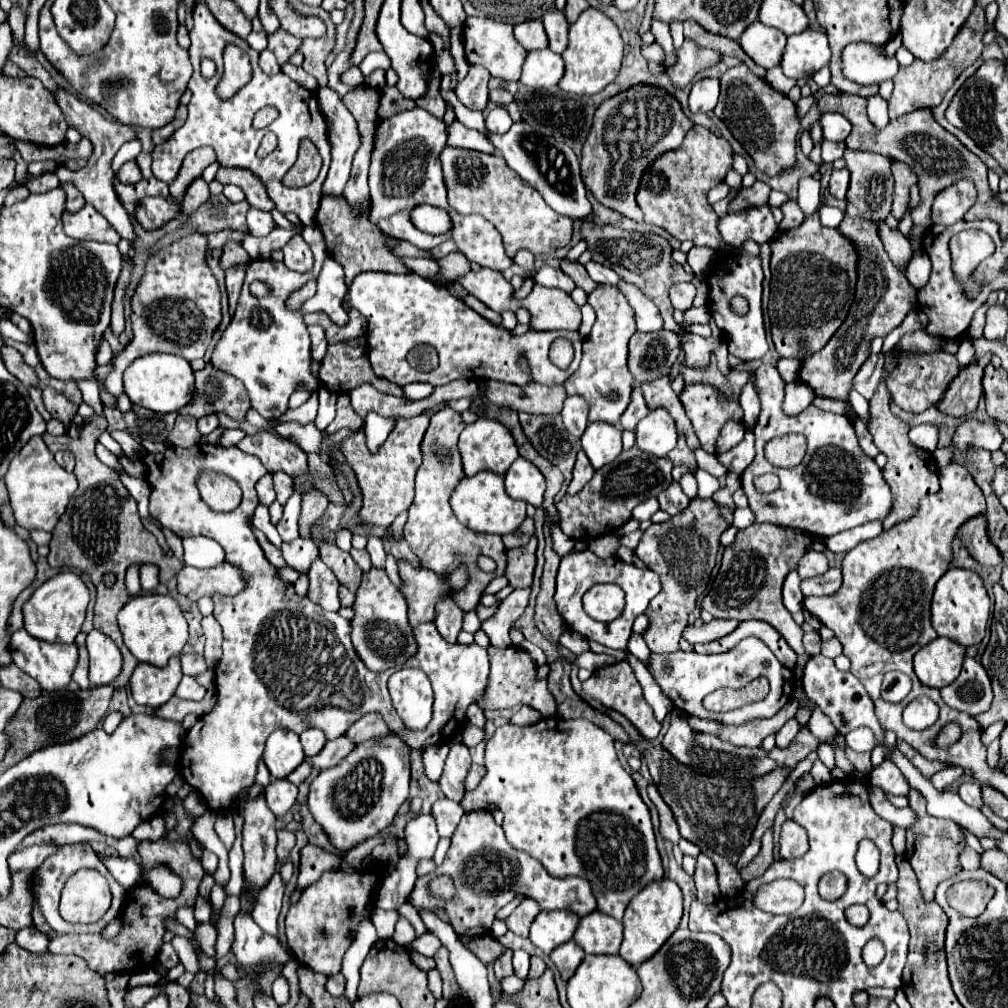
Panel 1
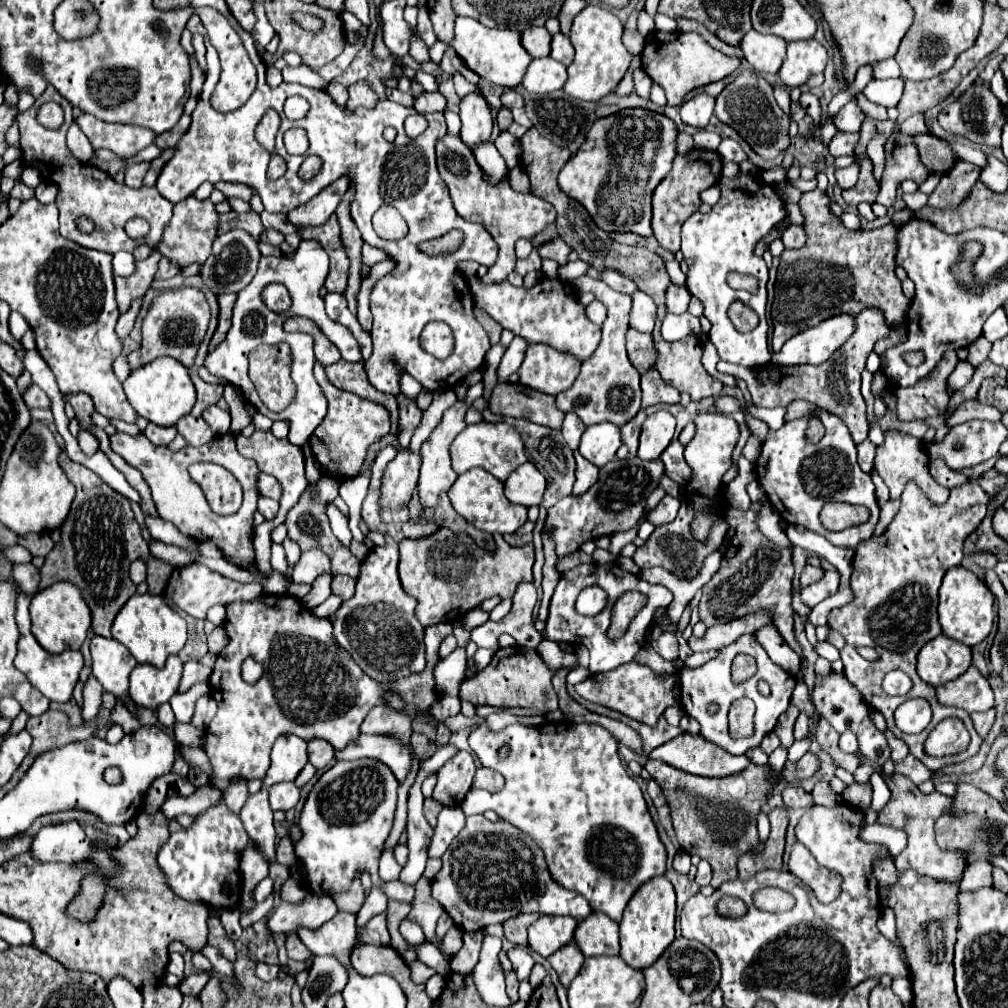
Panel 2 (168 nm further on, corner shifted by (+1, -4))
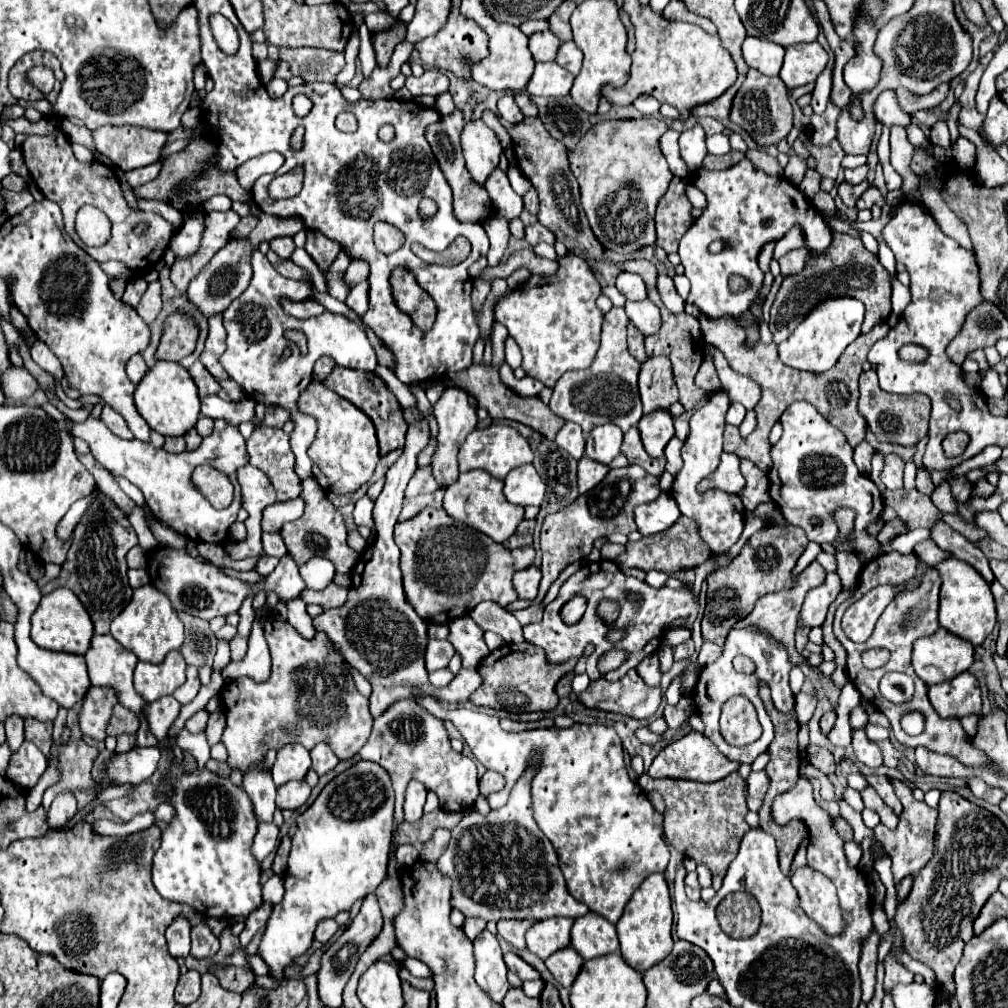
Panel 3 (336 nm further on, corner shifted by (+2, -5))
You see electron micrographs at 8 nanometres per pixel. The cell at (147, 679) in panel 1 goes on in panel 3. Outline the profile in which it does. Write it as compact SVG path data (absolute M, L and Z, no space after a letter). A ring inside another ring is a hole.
M171 650L161 664L139 662L135 668L135 690L145 702L155 702L167 694L173 694L183 682L185 662L177 650Z

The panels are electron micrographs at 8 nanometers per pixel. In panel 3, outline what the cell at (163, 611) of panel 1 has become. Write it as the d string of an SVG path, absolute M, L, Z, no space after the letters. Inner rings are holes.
M145 584L133 592L133 598L127 604L127 608L111 622L111 636L119 640L123 648L135 652L139 660L151 664L161 664L167 652L181 648L185 638L183 624L177 612L171 608L169 598L163 592L159 592L153 584Z

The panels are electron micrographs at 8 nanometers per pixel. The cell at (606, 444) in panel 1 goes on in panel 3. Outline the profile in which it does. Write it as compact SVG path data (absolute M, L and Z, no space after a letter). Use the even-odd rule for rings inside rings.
M611 424L595 426L587 438L585 452L593 460L609 464L621 452L621 442L623 442L623 432L619 430L619 426Z

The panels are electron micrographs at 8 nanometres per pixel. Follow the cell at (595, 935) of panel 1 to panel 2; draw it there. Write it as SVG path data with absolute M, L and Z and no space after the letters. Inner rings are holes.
M590 913L578 923L574 939L584 957L618 955L618 923L604 913Z

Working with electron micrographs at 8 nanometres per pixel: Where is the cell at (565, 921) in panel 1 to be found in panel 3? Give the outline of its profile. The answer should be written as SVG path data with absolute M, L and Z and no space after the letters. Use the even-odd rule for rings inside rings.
M547 918L535 922L527 932L527 948L541 960L545 960L553 952L569 944L571 926L573 926L571 918Z

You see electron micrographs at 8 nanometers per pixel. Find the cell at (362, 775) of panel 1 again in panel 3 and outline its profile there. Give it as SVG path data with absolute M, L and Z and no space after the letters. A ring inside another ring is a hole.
M361 760L333 778L317 800L297 818L289 866L283 876L285 894L283 900L273 906L257 950L275 982L281 982L285 968L311 948L313 932L321 920L345 912L353 900L375 892L387 876L393 802L395 796L389 774L379 764Z

